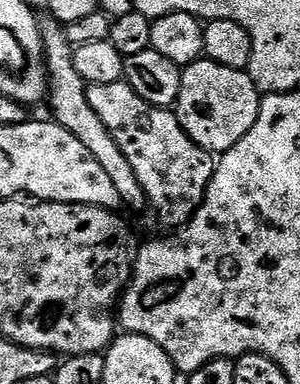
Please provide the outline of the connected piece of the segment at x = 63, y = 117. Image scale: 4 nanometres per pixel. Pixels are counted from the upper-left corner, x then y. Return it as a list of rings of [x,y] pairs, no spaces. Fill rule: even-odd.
[[[54,20],[48,22],[42,26],[42,42],[46,46],[46,69],[50,75],[48,103],[50,102],[51,108],[54,109],[53,121],[68,128],[68,132],[72,132],[72,136],[76,136],[76,140],[80,140],[80,144],[84,144],[84,148],[88,148],[88,152],[92,152],[92,156],[96,156],[96,160],[103,166],[104,172],[108,172],[125,209],[147,209],[146,193],[140,180],[136,180],[136,172],[132,172],[132,164],[128,164],[128,156],[124,156],[124,152],[120,148],[120,144],[116,144],[112,132],[108,132],[108,128],[104,128],[104,120],[100,120],[100,116],[96,116],[96,111],[92,109],[92,104],[88,104],[86,95],[88,83],[82,79],[80,72],[76,72],[74,47],[66,39],[65,29]]]

